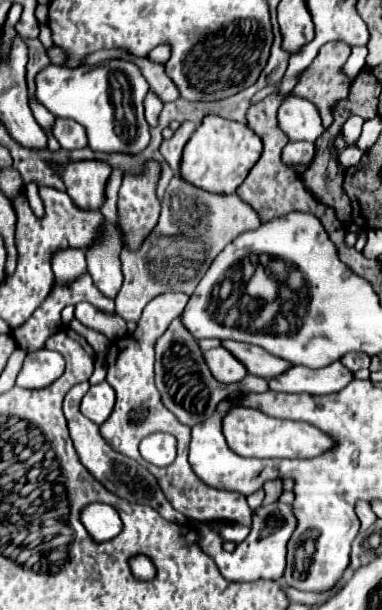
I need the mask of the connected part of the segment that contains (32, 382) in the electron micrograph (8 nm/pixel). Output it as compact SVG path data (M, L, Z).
M40 349L26 355L22 371L16 379L18 387L44 389L64 373L64 357L50 349Z

